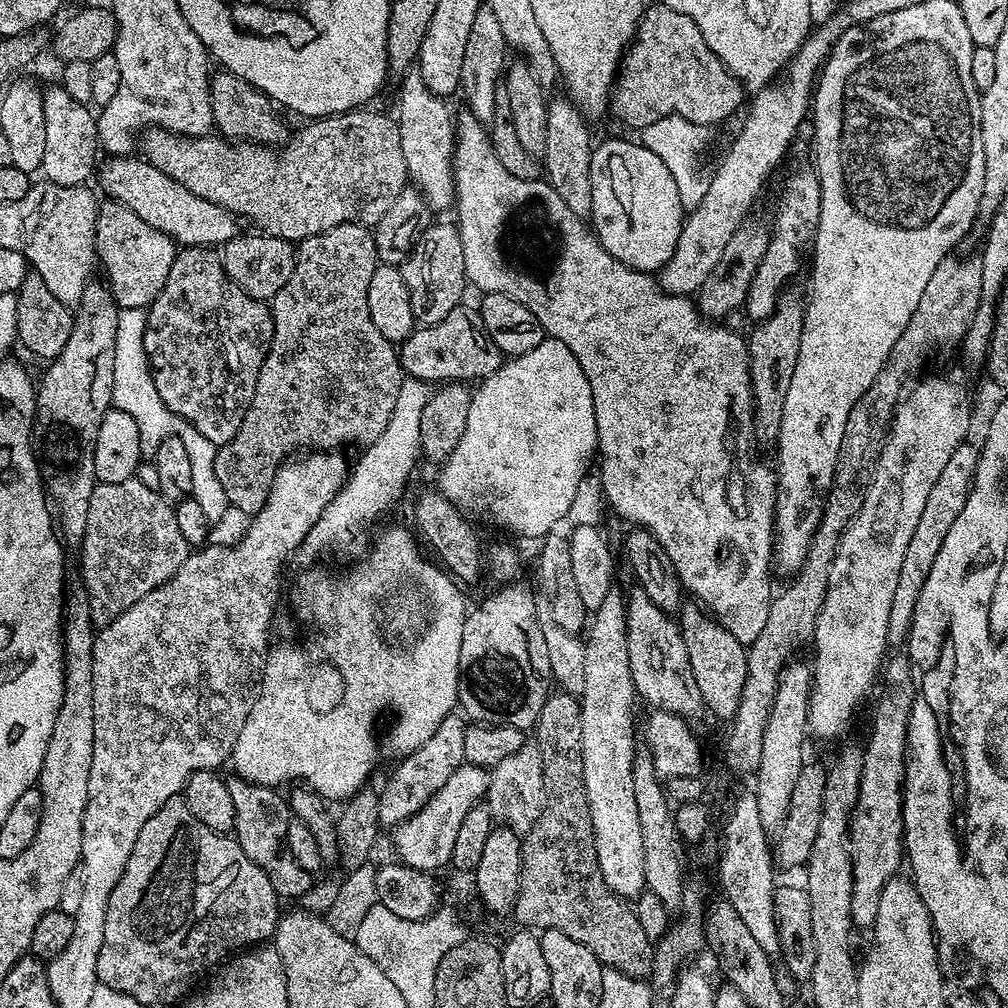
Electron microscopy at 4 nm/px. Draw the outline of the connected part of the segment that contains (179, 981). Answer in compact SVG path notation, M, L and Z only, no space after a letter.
M183 795L170 798L170 802L166 802L166 806L162 806L162 810L158 810L158 814L154 814L154 818L146 822L146 826L142 826L142 831L138 834L138 842L134 842L134 850L130 850L130 862L126 862L126 870L122 878L118 878L118 886L114 886L114 894L110 894L110 902L106 906L106 931L102 937L102 950L98 950L97 981L116 988L119 992L130 994L141 1006L172 1004L176 999L179 1001L189 995L188 987L207 968L215 969L225 958L249 946L260 946L271 941L276 935L276 926L282 915L280 904L282 904L281 897L277 896L274 886L270 886L270 878L266 878L263 870L254 862L250 862L250 858L246 858L246 850L242 850L242 846L235 838L210 830L210 826L198 822L198 818L190 814L190 806L186 806Z

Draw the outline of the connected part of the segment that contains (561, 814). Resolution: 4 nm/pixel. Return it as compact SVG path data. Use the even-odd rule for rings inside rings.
M553 691L538 714L535 732L534 743L540 748L547 804L532 828L522 836L522 874L514 909L514 917L520 923L517 925L524 930L562 930L562 934L570 934L574 942L582 942L582 946L586 946L586 950L590 950L590 954L594 954L594 958L598 958L605 969L616 969L624 975L648 978L651 974L653 941L649 940L646 930L642 930L642 922L638 922L633 905L625 897L614 894L610 886L606 886L606 878L602 878L602 870L598 866L598 850L594 846L590 806L582 774L579 699L571 692Z

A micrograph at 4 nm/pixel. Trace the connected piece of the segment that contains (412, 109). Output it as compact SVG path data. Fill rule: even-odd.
M419 71L407 73L403 80L398 123L402 138L402 158L406 158L409 181L415 191L423 195L429 209L451 209L456 198L456 177L452 174L452 155L456 151L453 109L448 109L449 101L445 97L434 95L430 86L422 82Z

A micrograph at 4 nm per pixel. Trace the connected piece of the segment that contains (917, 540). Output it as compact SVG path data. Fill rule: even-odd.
M975 443L959 444L954 454L950 454L950 462L942 466L942 474L938 474L938 482L934 482L930 498L926 498L922 518L918 518L918 526L906 546L906 558L902 558L902 570L898 570L898 586L894 590L894 599L890 601L889 645L903 645L908 639L914 610L918 606L918 594L922 594L922 586L926 586L926 578L930 575L930 568L934 566L934 558L938 558L938 550L942 550L942 542L946 542L946 534L949 533L950 526L954 526L954 518L958 518L958 514L962 514L962 506L966 506L966 498L972 489L972 479L976 473L979 457L980 450Z

